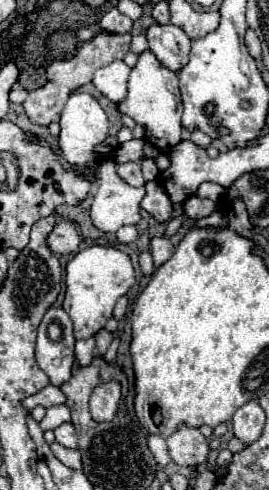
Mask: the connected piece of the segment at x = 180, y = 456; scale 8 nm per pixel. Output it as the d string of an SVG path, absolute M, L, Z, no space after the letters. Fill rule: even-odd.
M181 424L167 438L167 446L173 462L179 466L201 466L207 462L209 446L199 428L189 428Z

